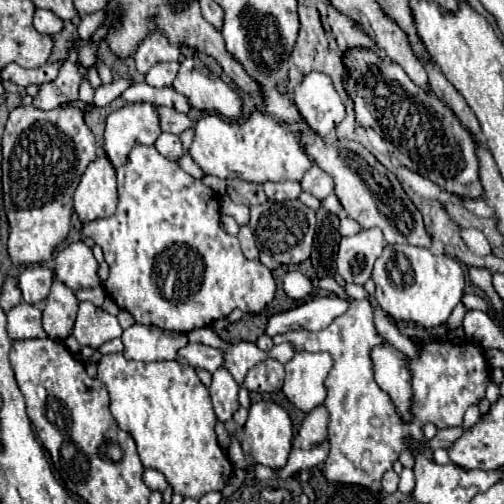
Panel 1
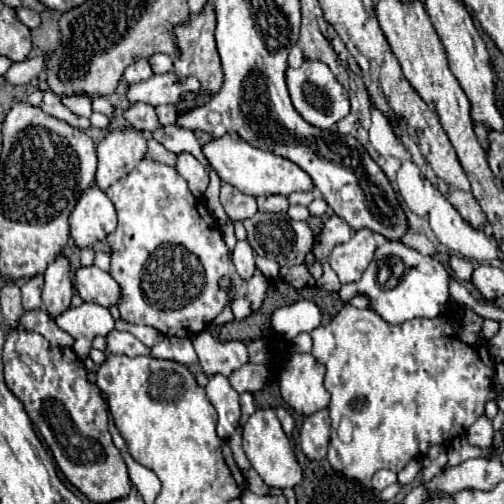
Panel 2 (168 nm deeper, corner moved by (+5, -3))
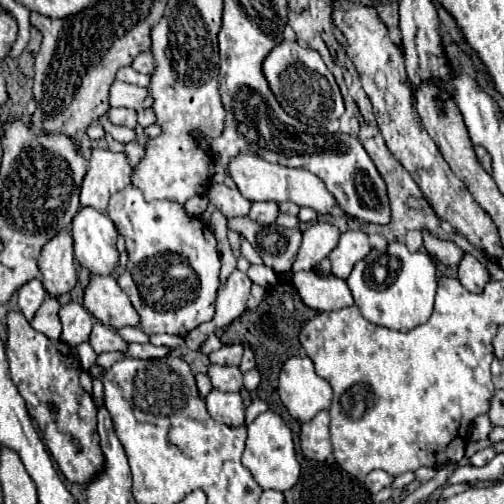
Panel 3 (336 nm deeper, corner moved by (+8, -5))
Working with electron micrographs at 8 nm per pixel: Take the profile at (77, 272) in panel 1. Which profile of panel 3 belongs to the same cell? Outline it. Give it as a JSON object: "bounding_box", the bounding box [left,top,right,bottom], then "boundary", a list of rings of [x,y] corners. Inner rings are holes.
{"bounding_box":[84,275,138,329],"boundary":[[[90,275],[90,281],[84,289],[84,307],[104,325],[110,325],[114,329],[120,329],[124,325],[136,325],[138,323],[138,315],[130,303],[130,299],[126,297],[126,293],[118,287],[116,279],[112,275]]]}

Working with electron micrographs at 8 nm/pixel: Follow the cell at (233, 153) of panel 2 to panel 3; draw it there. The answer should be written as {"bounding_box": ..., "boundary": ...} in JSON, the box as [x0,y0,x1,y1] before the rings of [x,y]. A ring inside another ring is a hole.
{"bounding_box":[228,155,336,213],"boundary":[[[236,155],[228,163],[228,175],[234,179],[236,187],[248,201],[294,201],[300,207],[312,207],[318,213],[328,213],[336,203],[332,195],[328,195],[328,189],[324,187],[324,181],[312,175],[310,171],[304,169],[292,169],[284,165],[272,165],[256,155]]]}

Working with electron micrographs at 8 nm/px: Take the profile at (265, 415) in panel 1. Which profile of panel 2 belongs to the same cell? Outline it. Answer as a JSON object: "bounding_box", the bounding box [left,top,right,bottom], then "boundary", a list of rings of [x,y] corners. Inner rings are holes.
{"bounding_box":[243,409,303,489],"boundary":[[[257,409],[249,417],[249,421],[243,425],[243,451],[245,451],[247,459],[251,461],[251,467],[271,487],[279,487],[279,489],[295,487],[303,477],[301,465],[295,459],[291,441],[285,435],[285,431],[283,431],[283,427],[281,427],[273,409]]]}

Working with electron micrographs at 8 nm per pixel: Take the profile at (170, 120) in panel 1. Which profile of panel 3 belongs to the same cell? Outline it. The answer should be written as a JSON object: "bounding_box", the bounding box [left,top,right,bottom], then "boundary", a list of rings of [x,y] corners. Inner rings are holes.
{"bounding_box":[108,109,138,129],"boundary":[[[110,109],[108,111],[108,117],[114,125],[122,125],[122,127],[128,127],[128,129],[136,129],[138,125],[138,113],[132,111],[132,109]]]}

